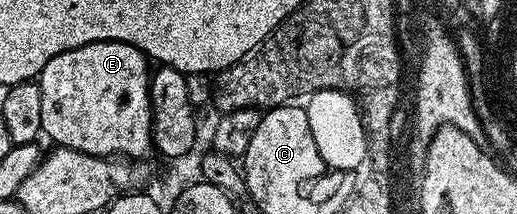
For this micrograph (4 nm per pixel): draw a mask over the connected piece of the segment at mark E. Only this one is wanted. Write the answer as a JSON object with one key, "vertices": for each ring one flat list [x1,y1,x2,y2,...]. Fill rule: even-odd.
{"vertices":[[97,40,56,54,36,80,40,86,40,122,45,139,93,156,149,157,154,148,151,75,151,61,128,42]]}

